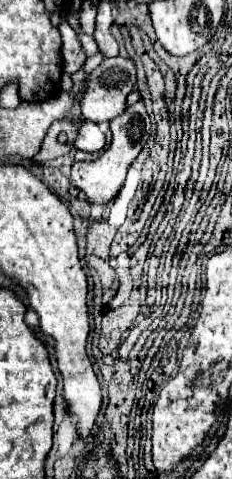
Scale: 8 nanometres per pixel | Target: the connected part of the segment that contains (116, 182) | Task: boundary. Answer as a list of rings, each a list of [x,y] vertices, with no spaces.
[[[139,99],[135,105],[127,107],[127,111],[123,115],[119,115],[117,119],[113,119],[109,125],[111,125],[111,133],[113,133],[109,149],[105,149],[99,159],[75,161],[71,165],[73,185],[79,187],[91,203],[105,203],[105,201],[113,199],[119,193],[119,189],[125,181],[125,173],[127,173],[129,165],[141,153],[141,149],[145,147],[145,143],[149,139],[149,133],[151,133],[151,119],[145,111],[145,101]]]

